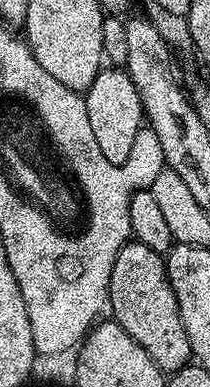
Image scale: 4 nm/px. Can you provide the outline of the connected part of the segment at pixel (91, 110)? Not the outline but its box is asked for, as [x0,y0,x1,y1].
[85,68,144,168]

